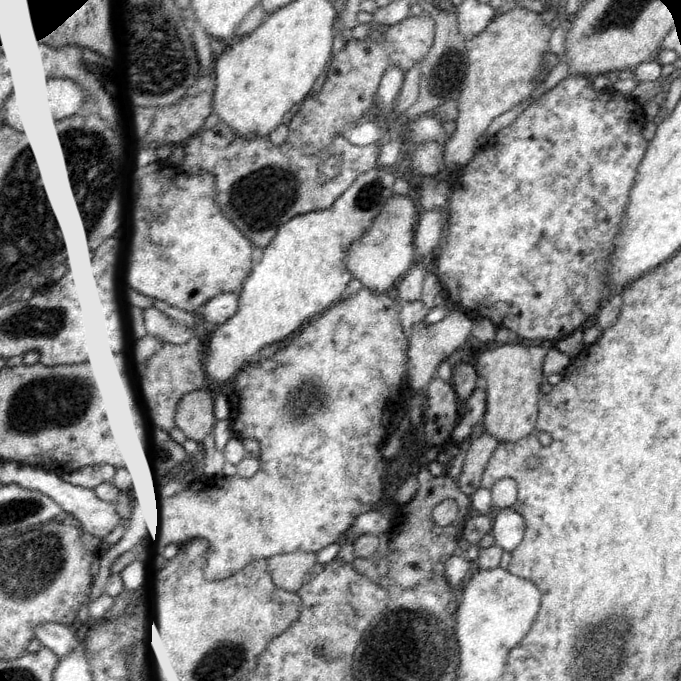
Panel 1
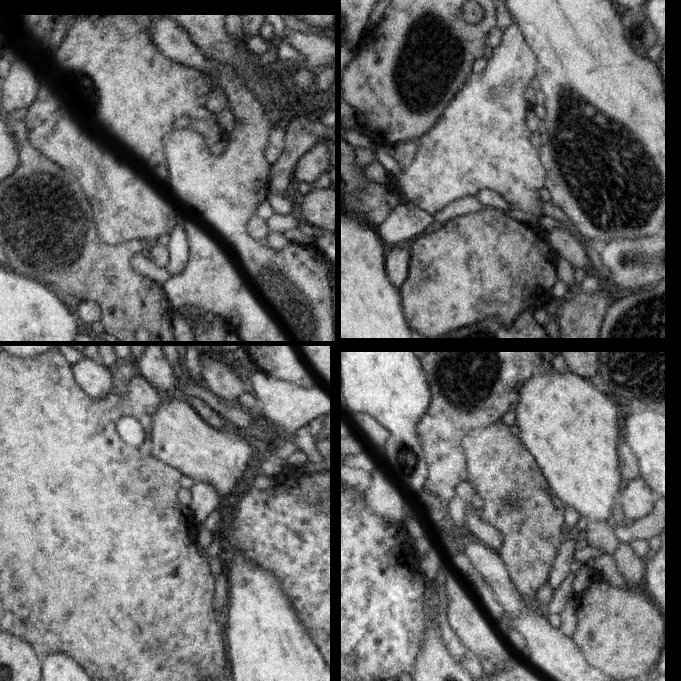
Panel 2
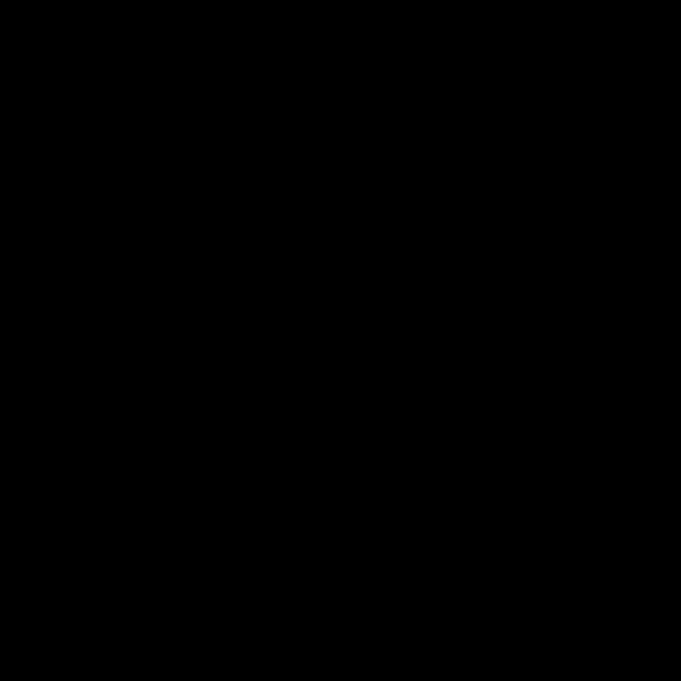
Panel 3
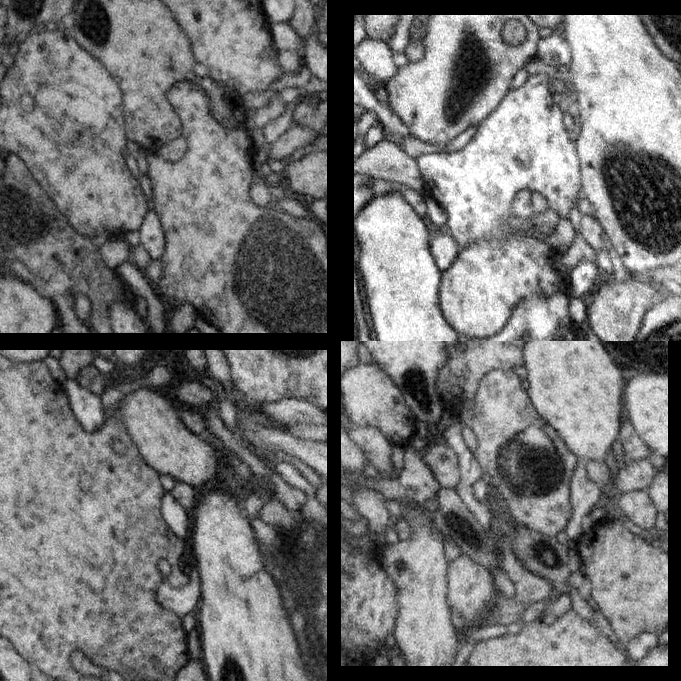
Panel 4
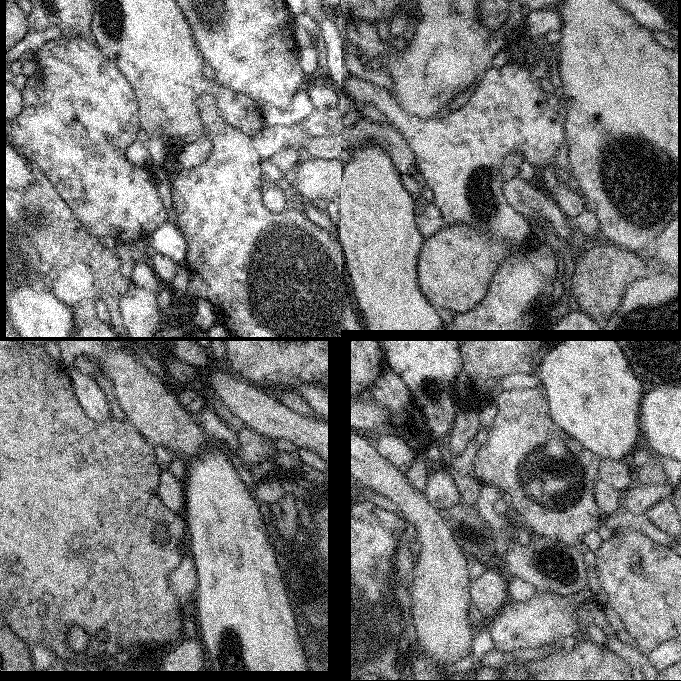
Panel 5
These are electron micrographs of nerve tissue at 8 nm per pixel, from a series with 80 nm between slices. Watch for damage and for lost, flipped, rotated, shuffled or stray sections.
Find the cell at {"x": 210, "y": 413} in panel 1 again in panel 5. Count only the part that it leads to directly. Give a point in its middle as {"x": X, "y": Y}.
{"x": 320, "y": 179}

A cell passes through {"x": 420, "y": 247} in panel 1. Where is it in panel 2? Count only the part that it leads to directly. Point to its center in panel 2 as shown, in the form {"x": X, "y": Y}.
{"x": 385, "y": 496}

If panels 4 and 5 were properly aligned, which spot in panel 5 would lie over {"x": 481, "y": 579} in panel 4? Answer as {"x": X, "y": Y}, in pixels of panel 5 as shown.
{"x": 504, "y": 593}

